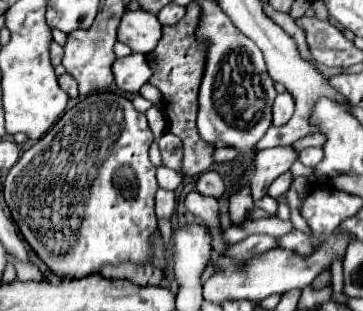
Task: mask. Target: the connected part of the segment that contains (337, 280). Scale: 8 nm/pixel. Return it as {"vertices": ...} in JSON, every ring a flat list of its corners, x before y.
{"vertices":[[334,259,331,265,332,273,332,288,337,294,343,292,344,277,342,270,342,262,339,259]]}

